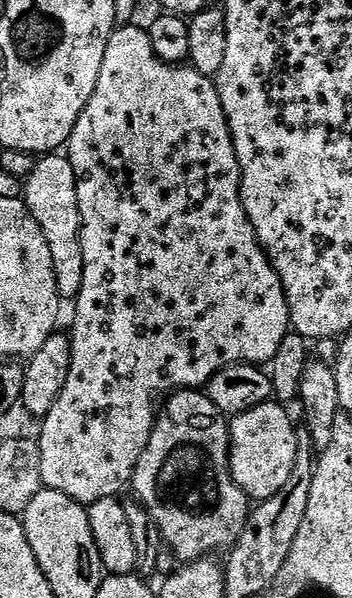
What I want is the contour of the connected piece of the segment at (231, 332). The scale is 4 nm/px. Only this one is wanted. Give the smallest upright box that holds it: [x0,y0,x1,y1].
[37,24,291,504]

